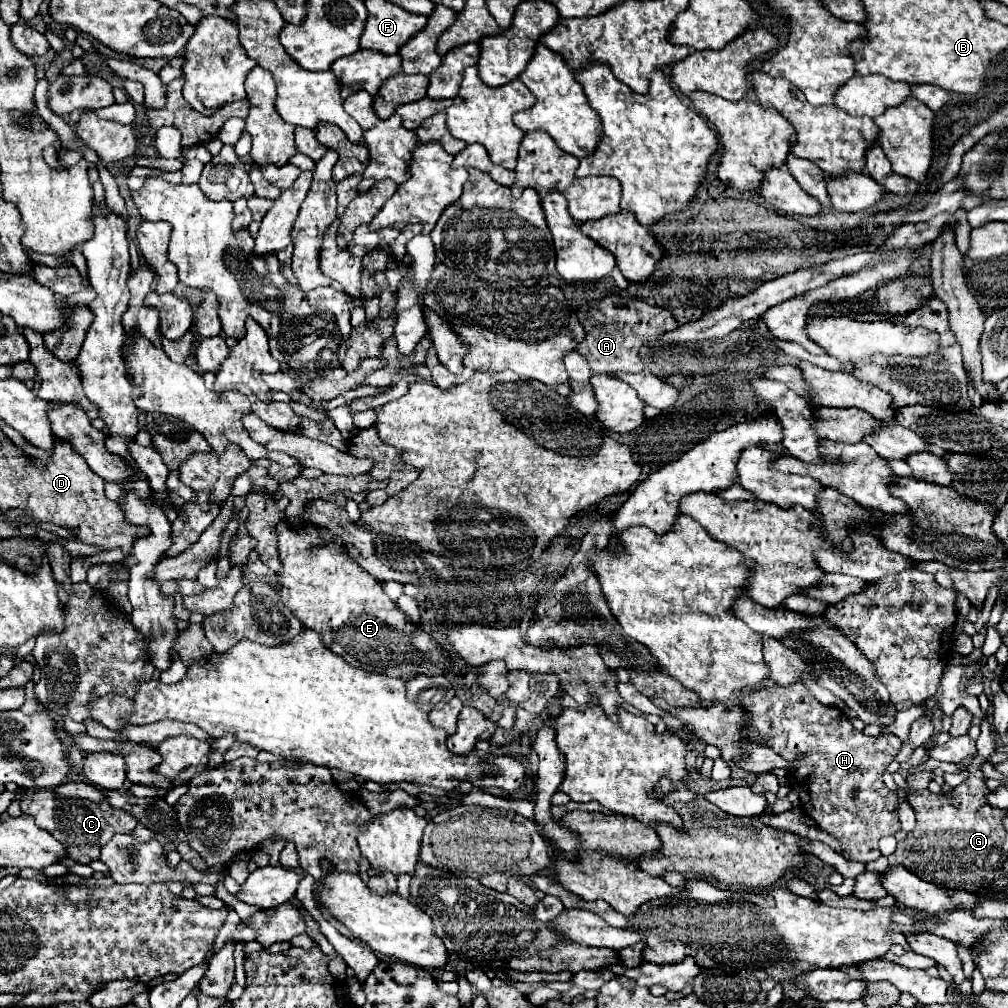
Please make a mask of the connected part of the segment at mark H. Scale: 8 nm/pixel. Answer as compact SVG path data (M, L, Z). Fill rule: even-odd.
M795 682L795 684L789 684L788 686L778 686L774 685L771 688L763 688L763 690L755 690L755 692L751 692L751 694L747 694L743 700L741 700L741 704L739 704L743 710L745 710L745 714L749 714L749 738L753 738L753 742L755 744L765 744L765 746L769 746L769 748L773 748L781 758L785 758L787 762L793 762L793 764L797 764L797 770L795 770L795 774L793 774L793 780L791 780L791 774L789 774L789 782L787 782L787 786L793 790L793 792L797 792L799 794L799 802L801 802L801 810L821 828L821 830L825 830L825 832L829 832L829 834L833 834L835 838L839 838L841 840L841 846L843 846L843 850L845 850L845 858L847 860L857 860L857 862L869 862L869 860L877 860L879 856L881 856L881 852L879 852L879 846L877 846L877 842L879 842L879 838L883 838L883 836L889 836L889 834L895 834L899 828L901 828L901 824L899 824L899 820L897 820L897 814L895 814L895 806L897 806L897 794L895 792L891 792L887 786L885 786L885 782L881 780L881 776L883 776L883 772L887 770L887 766L893 762L893 756L897 754L897 748L901 748L901 740L897 738L897 736L893 736L893 742L889 740L889 738L885 738L885 736L879 736L879 738L875 738L875 736L867 736L865 732L861 732L861 730L855 730L853 726L851 726L851 722L849 722L849 718L839 710L839 708L835 708L835 706L825 706L817 701L816 698L812 697L809 693L807 693L807 688L803 682ZM797 754L805 754L805 758L803 760L797 760Z

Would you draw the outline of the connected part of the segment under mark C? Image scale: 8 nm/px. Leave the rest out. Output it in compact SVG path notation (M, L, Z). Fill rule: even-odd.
M37 792L33 796L21 798L21 810L23 814L29 814L35 818L37 826L47 830L55 840L59 840L67 848L67 856L73 858L79 864L89 864L93 860L99 860L101 846L113 838L113 834L129 834L137 818L129 814L127 810L113 808L109 802L89 802L79 798L59 798L53 792Z

